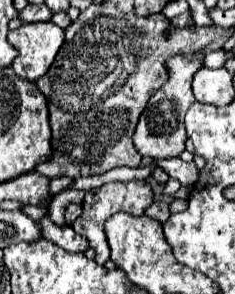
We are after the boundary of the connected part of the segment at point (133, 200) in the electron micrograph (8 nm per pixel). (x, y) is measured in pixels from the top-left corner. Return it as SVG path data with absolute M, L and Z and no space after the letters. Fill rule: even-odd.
M114 181L114 183L106 183L98 189L92 189L86 193L84 197L84 203L82 203L82 209L84 213L72 223L72 229L86 237L90 247L96 251L96 263L98 265L104 265L108 259L110 259L110 247L108 247L108 241L106 241L106 235L104 235L104 223L108 217L112 217L114 213L118 211L126 211L130 215L142 215L150 205L154 203L154 195L152 195L152 189L146 181Z

